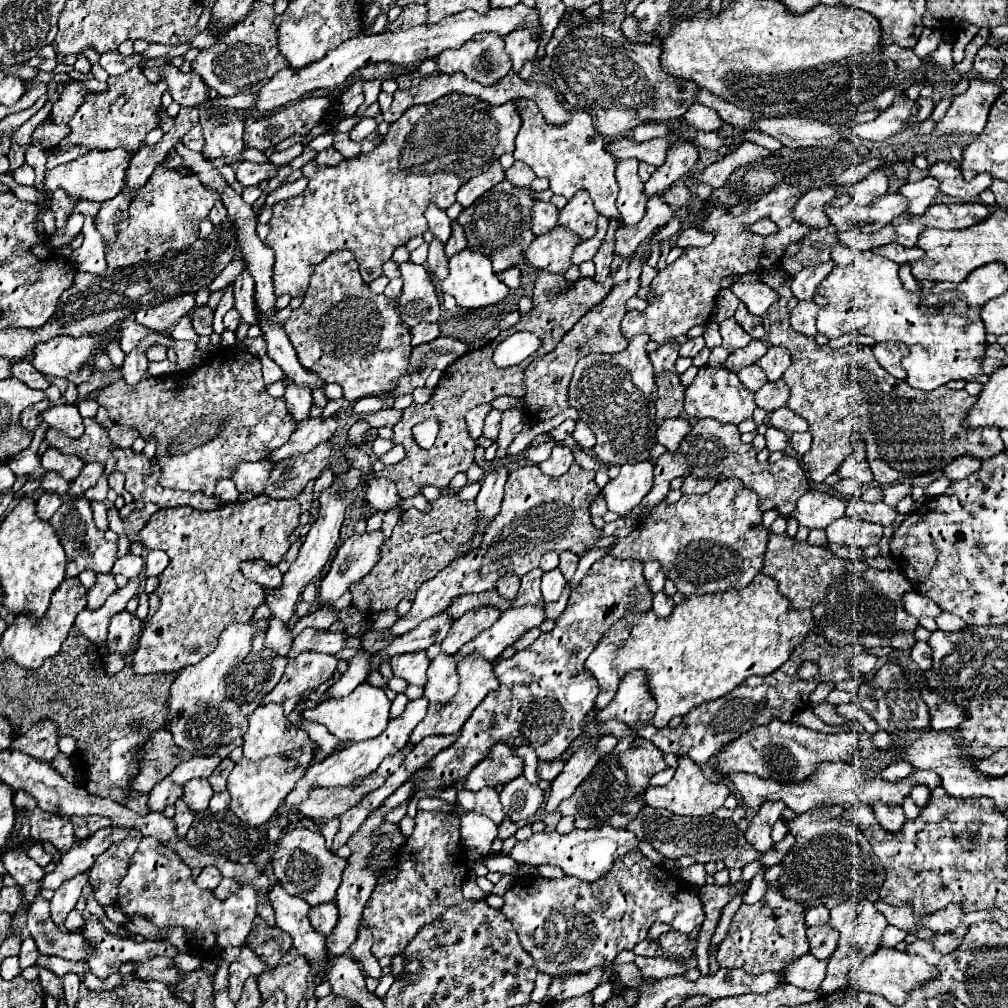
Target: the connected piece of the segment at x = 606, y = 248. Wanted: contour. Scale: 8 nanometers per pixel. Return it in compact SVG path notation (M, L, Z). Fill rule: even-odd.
M612 219L612 221L610 221L608 235L604 237L604 241L602 241L602 245L600 245L600 249L598 249L596 257L592 259L592 261L594 261L594 265L596 265L596 277L594 277L594 281L596 281L596 283L604 283L604 281L606 281L606 277L610 275L610 263L612 263L612 257L614 257L612 237L614 237L614 233L616 233L616 229L618 229L618 227L620 227L620 225L618 225L618 221L616 221L616 219Z

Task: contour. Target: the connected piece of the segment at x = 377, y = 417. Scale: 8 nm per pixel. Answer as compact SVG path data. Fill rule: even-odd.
M382 409L382 411L376 411L376 413L368 413L364 415L364 421L368 421L370 427L394 427L398 417L402 415L402 411L398 409Z

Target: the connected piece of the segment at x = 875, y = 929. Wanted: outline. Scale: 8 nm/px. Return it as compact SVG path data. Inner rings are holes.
M846 901L842 905L836 905L830 911L828 925L840 933L840 941L838 941L836 951L828 959L828 971L826 971L826 977L824 977L822 985L820 985L820 991L824 995L846 987L850 969L860 965L872 953L876 953L876 949L880 947L880 939L882 939L882 933L886 929L888 921L886 921L886 917L882 913L876 911L876 907L870 901Z

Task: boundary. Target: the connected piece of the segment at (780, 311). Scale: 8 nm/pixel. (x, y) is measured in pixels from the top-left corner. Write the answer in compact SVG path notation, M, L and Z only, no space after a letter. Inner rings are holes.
M782 263L776 265L776 269L766 269L760 273L760 281L770 285L778 293L776 305L768 309L768 321L770 321L770 345L786 347L792 355L792 365L784 373L784 383L790 387L790 399L788 409L792 409L796 415L804 417L810 425L812 433L812 449L802 457L802 465L810 473L810 479L816 483L824 483L824 479L840 467L840 461L852 453L852 437L862 437L866 443L866 461L874 473L874 479L886 487L896 481L902 481L906 477L926 475L934 471L942 471L950 461L962 455L974 455L978 459L994 457L996 453L1004 451L1004 443L1000 439L1000 429L988 427L988 429L964 429L964 417L968 417L968 409L976 403L976 397L968 395L964 389L954 391L946 385L926 393L912 389L906 381L892 377L886 373L880 363L876 361L870 347L860 343L850 343L842 349L832 349L828 345L818 345L814 337L808 337L804 333L798 333L790 325L788 315L788 301L794 297L790 283L794 275L790 275Z

